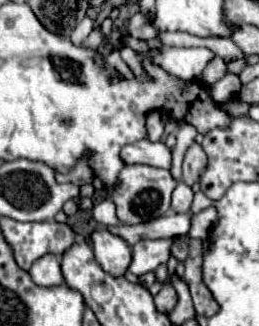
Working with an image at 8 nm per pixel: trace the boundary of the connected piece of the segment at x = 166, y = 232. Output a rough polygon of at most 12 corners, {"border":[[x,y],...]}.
{"border":[[191,212],[137,226],[107,226],[129,246],[147,238],[187,236]]}

